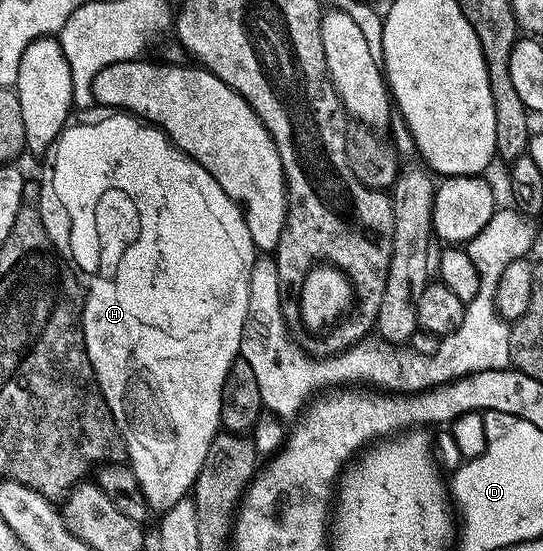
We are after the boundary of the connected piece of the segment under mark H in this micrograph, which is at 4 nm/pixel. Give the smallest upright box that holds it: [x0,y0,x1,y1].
[41,113,259,513]

